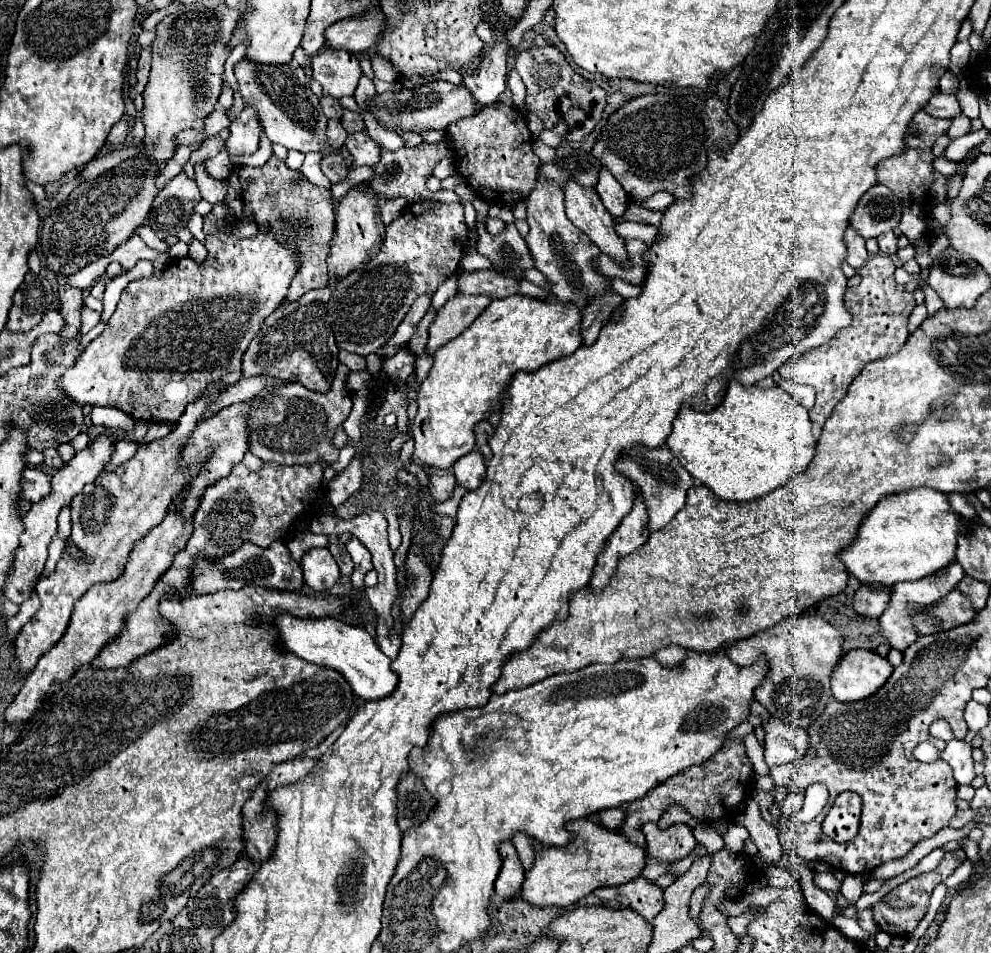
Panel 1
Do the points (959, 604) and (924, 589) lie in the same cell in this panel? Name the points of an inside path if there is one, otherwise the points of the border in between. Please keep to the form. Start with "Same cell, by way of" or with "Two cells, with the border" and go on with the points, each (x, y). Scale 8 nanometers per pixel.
Two cells, with the border (920, 636), (916, 630), (913, 617), (918, 612), (925, 612), (929, 607), (934, 607), (951, 591), (956, 590)

